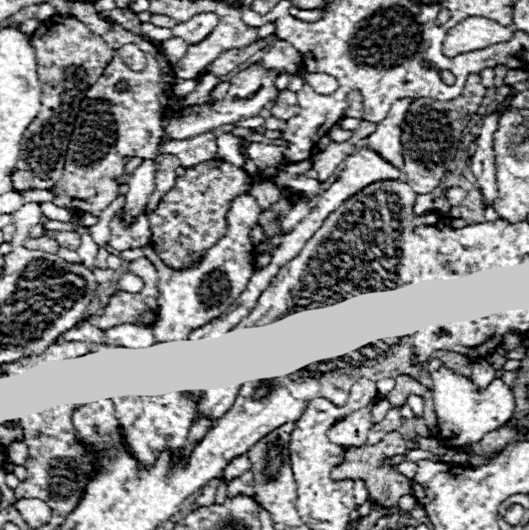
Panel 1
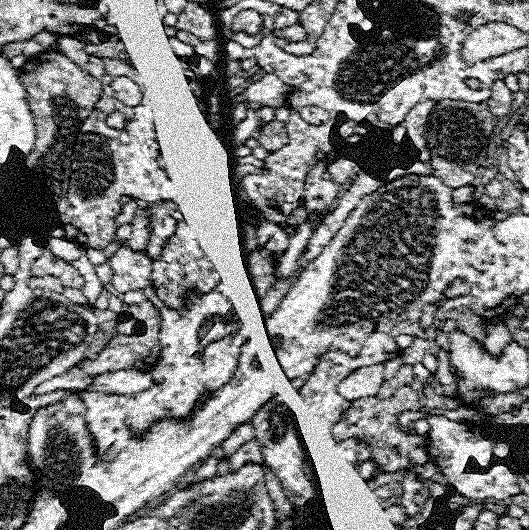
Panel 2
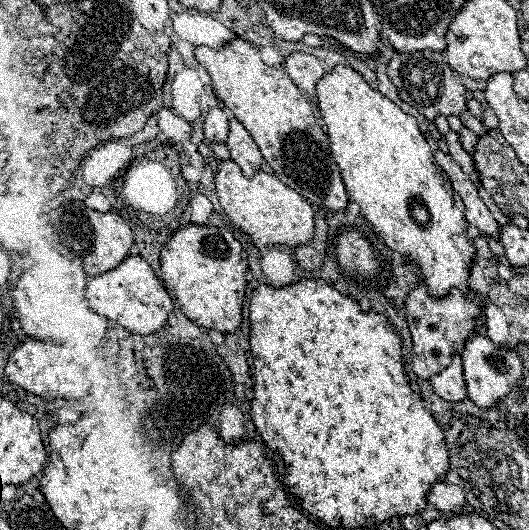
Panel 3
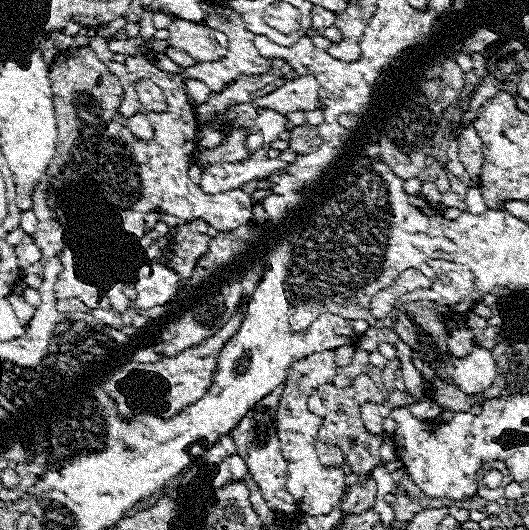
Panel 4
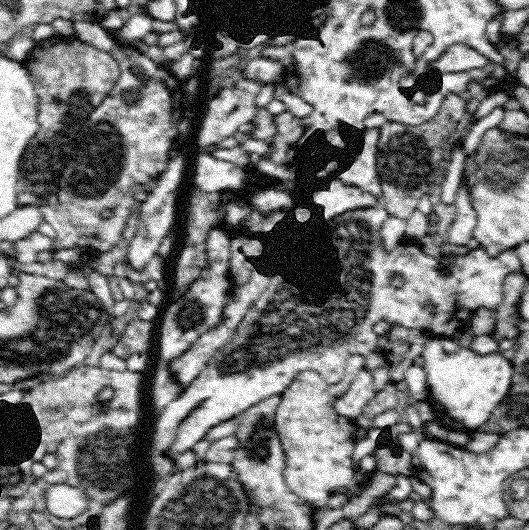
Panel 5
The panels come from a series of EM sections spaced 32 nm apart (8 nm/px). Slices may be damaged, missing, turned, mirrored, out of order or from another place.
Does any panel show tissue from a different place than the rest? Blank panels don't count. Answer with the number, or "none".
3

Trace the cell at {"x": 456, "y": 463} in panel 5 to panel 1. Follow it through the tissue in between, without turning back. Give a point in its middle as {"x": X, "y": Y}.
{"x": 463, "y": 502}

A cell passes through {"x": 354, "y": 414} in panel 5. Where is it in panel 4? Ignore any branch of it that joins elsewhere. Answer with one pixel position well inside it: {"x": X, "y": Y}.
{"x": 321, "y": 369}

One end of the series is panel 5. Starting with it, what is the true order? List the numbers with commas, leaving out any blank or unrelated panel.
5, 1, 2, 4

